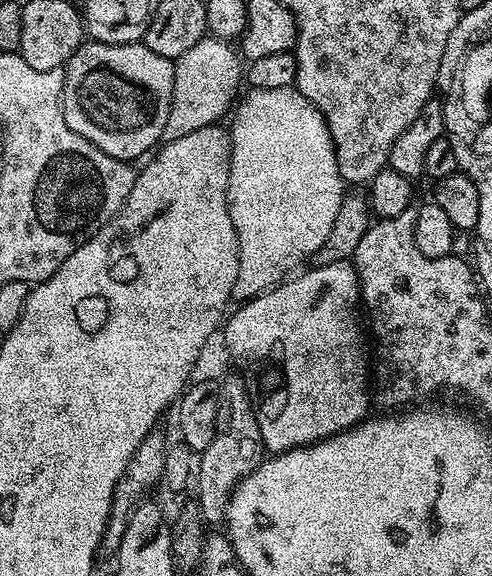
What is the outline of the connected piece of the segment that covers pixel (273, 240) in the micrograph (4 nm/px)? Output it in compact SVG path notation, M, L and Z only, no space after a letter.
M293 86L250 89L248 93L242 102L240 99L236 103L237 115L233 118L229 147L229 211L239 240L239 276L233 289L233 298L237 300L272 291L274 286L286 281L290 272L298 269L300 262L308 263L327 240L347 195L347 184L341 179L335 160L333 137L320 110Z

